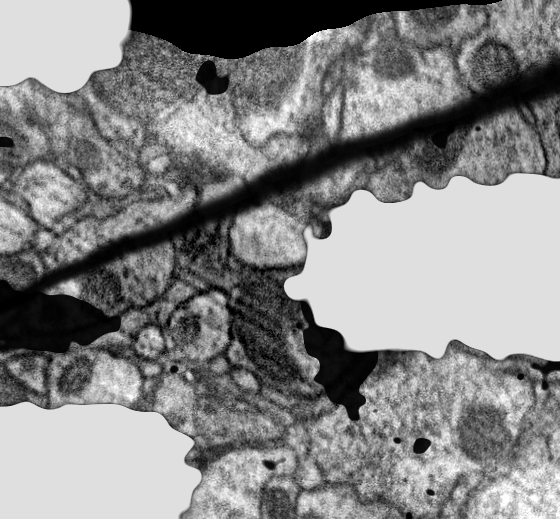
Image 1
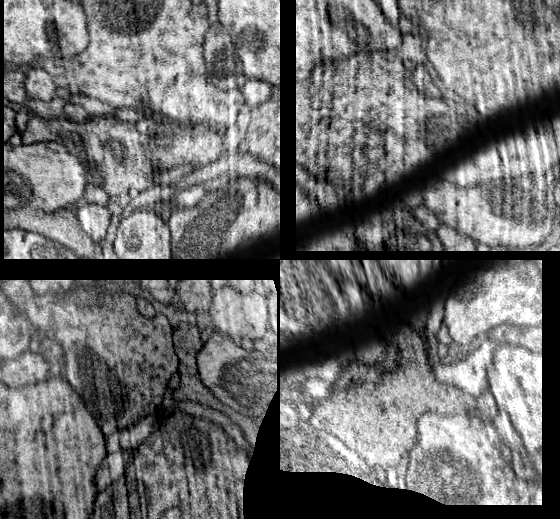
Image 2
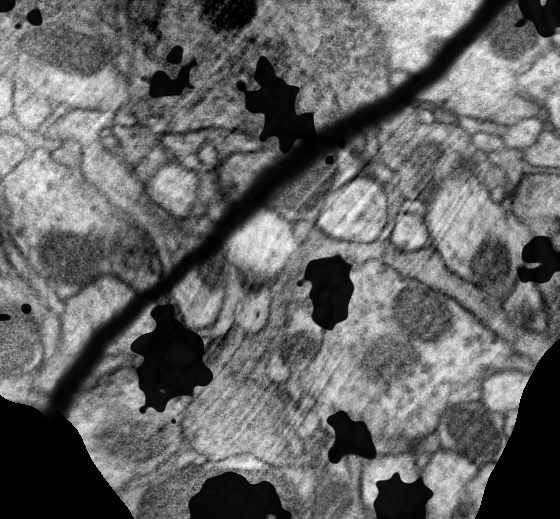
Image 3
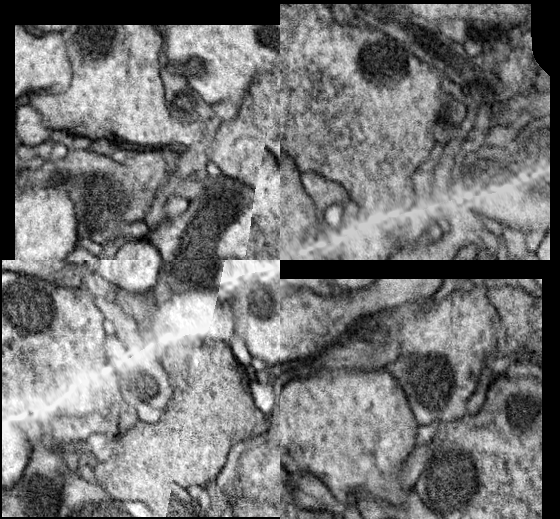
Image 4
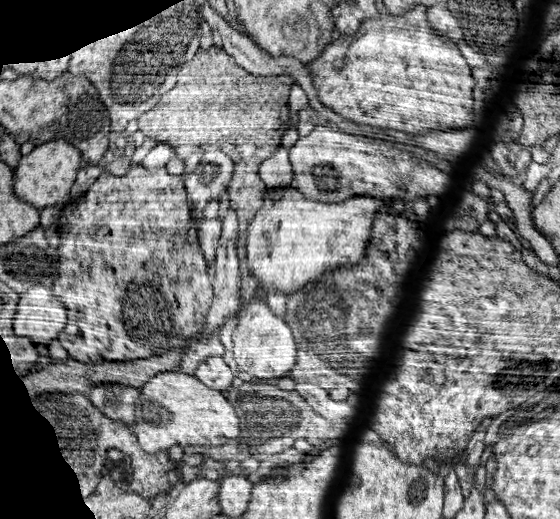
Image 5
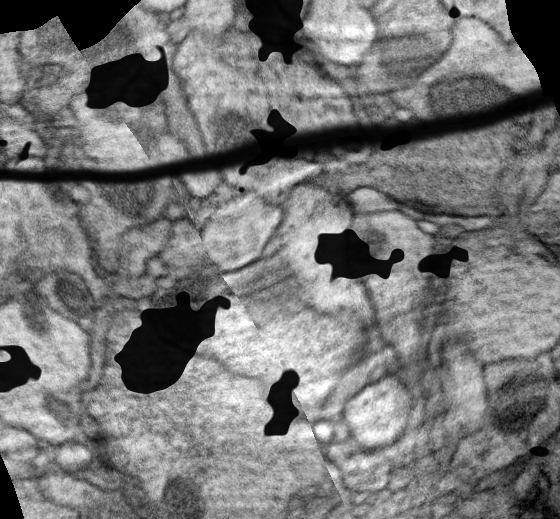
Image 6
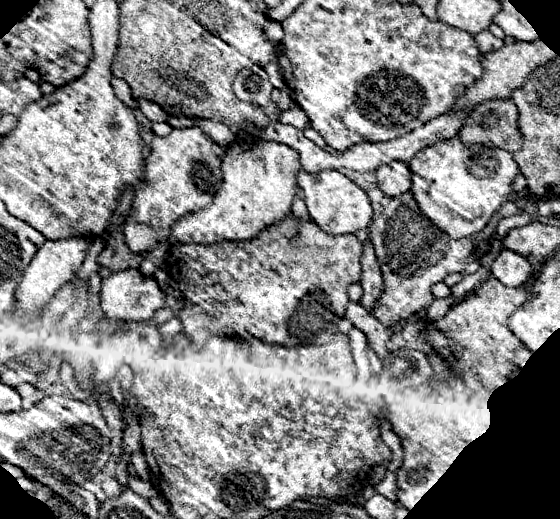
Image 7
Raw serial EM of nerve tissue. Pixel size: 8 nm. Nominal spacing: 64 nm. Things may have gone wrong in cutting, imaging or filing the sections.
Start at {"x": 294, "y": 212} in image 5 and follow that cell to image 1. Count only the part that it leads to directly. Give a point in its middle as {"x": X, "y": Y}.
{"x": 265, "y": 236}

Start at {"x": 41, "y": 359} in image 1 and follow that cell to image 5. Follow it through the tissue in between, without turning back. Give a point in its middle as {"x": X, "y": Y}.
{"x": 115, "y": 401}

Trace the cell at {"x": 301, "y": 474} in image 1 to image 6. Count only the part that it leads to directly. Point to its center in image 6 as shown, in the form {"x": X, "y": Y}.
{"x": 98, "y": 364}

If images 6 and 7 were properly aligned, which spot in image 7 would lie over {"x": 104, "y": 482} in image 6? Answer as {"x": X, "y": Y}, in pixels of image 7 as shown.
{"x": 337, "y": 517}

